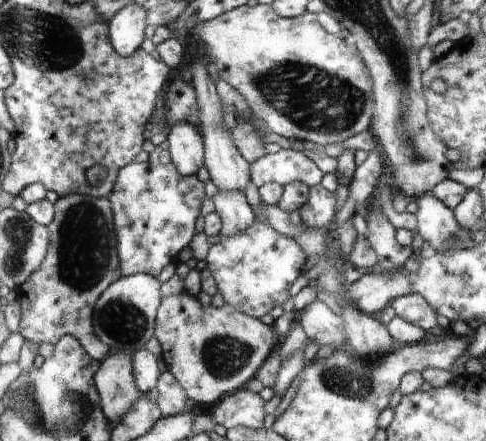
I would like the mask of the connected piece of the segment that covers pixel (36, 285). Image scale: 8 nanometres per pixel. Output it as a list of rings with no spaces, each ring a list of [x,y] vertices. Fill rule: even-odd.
[[[77,193],[59,197],[48,230],[53,230],[53,246],[49,246],[49,258],[44,258],[45,266],[16,289],[21,304],[18,331],[25,340],[36,344],[54,345],[65,335],[73,336],[89,356],[103,361],[111,348],[95,333],[93,316],[96,302],[110,284],[122,277],[110,200]]]

